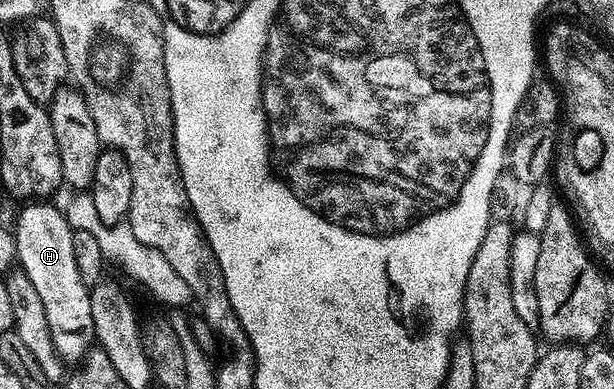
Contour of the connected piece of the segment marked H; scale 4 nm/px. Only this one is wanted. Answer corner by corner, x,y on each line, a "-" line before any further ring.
32,201
29,207
21,206
17,217
16,257
18,265
30,277
34,289
42,296
46,309
46,321
50,321
50,337
54,337
54,349
64,361
83,360
93,346
94,316
90,313
89,287
78,277
78,265
74,262
73,229
65,212
51,207
48,201

